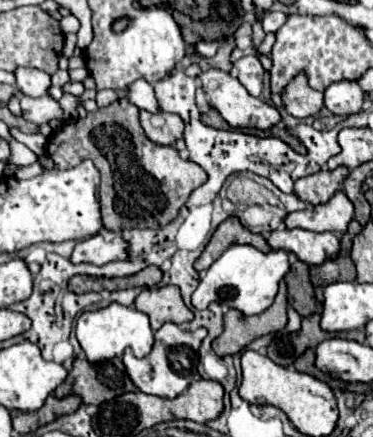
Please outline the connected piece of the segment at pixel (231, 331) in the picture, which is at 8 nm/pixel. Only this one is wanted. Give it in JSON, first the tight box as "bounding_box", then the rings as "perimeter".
{"bounding_box":[212,283,286,357],"perimeter":[[[282,283],[278,289],[278,297],[274,299],[274,305],[270,305],[270,309],[266,309],[260,315],[244,317],[242,313],[230,309],[224,315],[224,331],[220,335],[220,347],[218,339],[214,339],[212,349],[220,357],[236,355],[254,339],[264,337],[268,333],[276,333],[284,327],[286,327],[286,285]]]}

